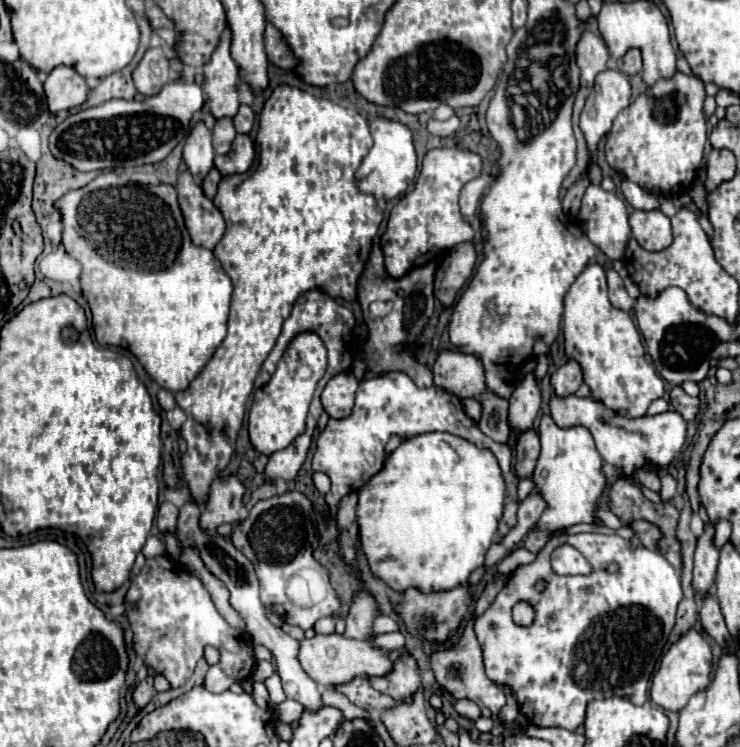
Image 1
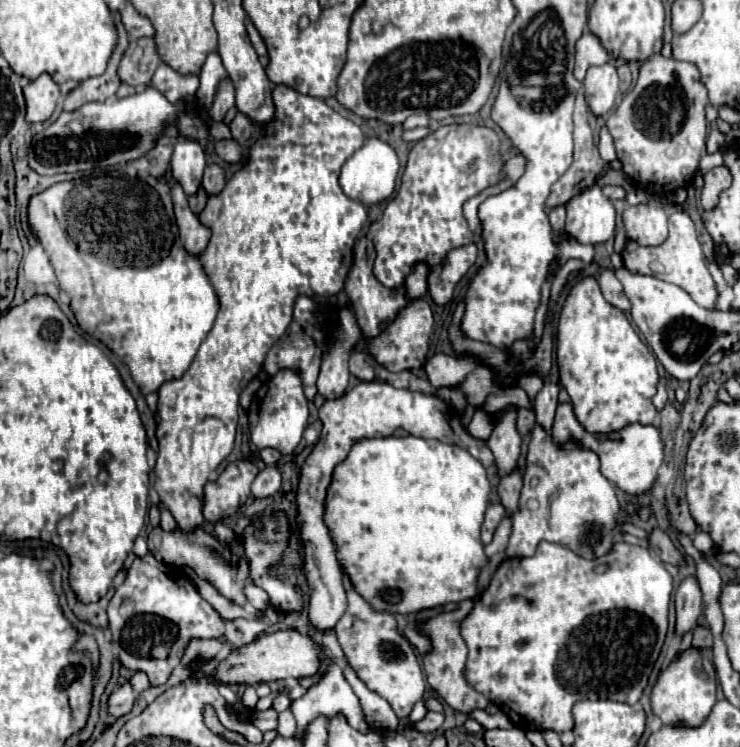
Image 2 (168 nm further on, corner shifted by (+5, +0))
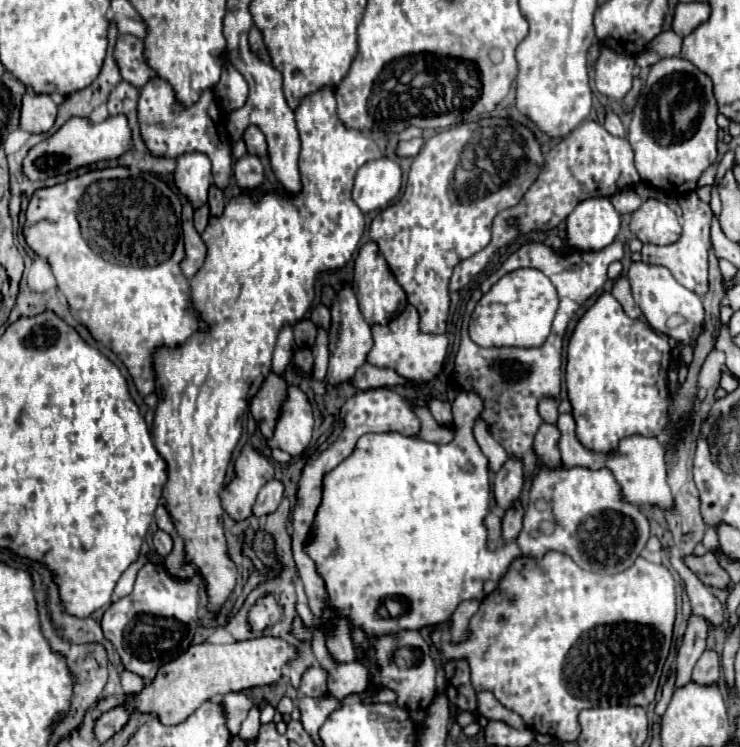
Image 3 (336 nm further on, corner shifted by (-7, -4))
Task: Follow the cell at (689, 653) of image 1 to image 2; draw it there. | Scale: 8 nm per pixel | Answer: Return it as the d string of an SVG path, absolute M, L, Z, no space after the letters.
M690 648L682 656L678 656L656 680L650 696L652 712L668 726L688 726L696 728L704 724L708 712L716 704L716 670L714 664L704 658L700 650Z

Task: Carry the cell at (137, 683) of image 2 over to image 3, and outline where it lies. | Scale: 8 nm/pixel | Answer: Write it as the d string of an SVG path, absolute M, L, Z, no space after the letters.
M122 672L122 684L120 688L126 692L126 694L140 694L144 688L146 688L146 682L142 676L138 674L132 674L132 672Z

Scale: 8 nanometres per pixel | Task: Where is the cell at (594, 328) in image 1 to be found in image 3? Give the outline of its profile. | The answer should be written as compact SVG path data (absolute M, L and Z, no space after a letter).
M604 292L592 308L578 320L566 356L566 386L568 398L572 402L572 414L576 420L576 436L586 448L594 452L610 452L616 444L632 434L658 436L668 424L668 366L670 366L670 344L666 336L652 332L642 320L632 320L624 314L620 302Z

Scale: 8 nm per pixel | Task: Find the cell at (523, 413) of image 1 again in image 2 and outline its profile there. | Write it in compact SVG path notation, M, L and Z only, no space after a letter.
M508 406L506 414L496 422L492 436L486 440L488 448L492 448L498 476L508 476L508 472L516 470L520 456L520 434L516 430L516 406Z

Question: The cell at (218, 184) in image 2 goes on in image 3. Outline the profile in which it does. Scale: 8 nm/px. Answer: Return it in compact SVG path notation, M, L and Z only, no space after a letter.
M212 184L212 188L210 188L208 204L210 204L212 216L220 216L224 212L224 192L216 184Z

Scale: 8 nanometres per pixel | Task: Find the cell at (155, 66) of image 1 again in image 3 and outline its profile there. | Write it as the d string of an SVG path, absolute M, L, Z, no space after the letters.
M122 34L114 50L116 62L120 64L120 74L126 82L136 88L144 88L148 80L156 78L156 70L148 66L144 58L144 42L132 34Z

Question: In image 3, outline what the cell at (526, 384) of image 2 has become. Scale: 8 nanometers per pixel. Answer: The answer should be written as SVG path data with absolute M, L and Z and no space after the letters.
M540 398L538 412L546 422L554 424L556 418L558 418L558 400L556 398Z

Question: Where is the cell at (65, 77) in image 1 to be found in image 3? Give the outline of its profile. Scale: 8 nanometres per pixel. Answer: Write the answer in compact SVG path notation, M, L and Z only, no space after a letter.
M26 92L22 100L22 116L20 116L20 128L32 134L48 132L58 114L58 104L48 94L36 94Z

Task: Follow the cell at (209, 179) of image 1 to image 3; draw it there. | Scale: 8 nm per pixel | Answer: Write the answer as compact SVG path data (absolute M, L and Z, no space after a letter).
M200 206L194 214L194 224L196 224L196 230L202 232L208 224L208 218L210 218L210 208L208 206Z

